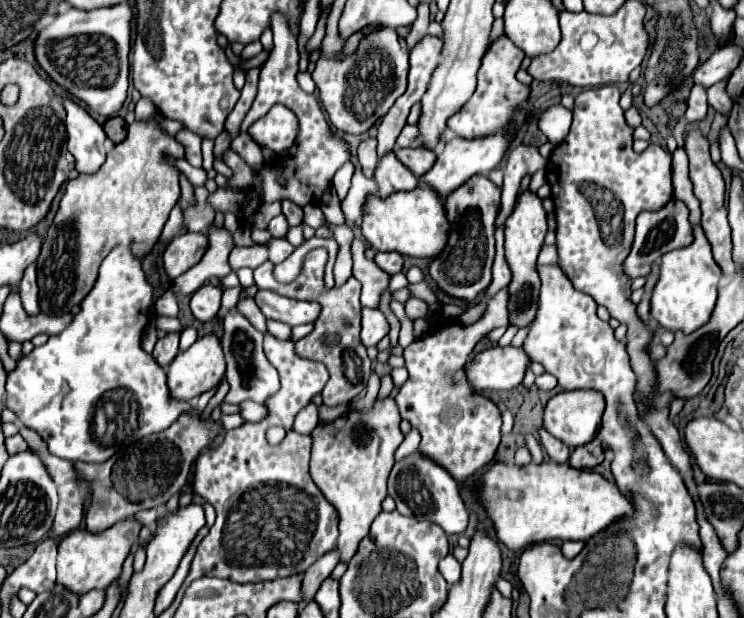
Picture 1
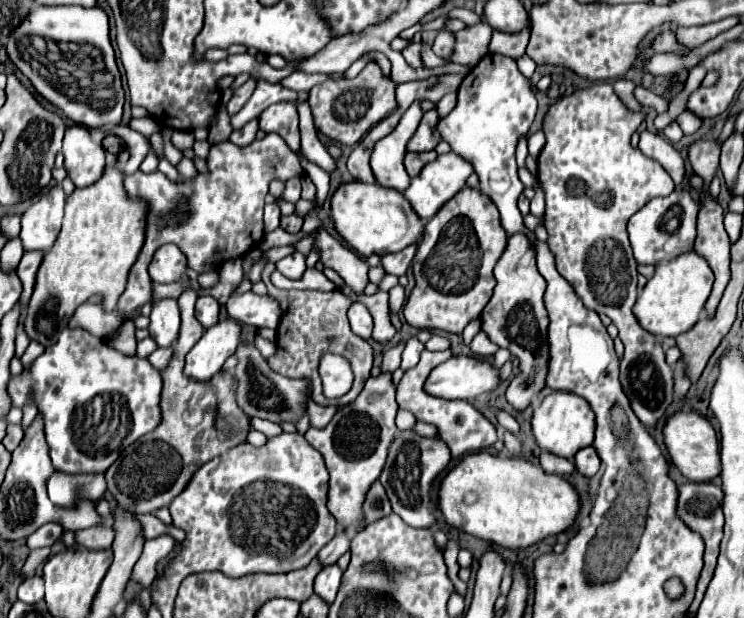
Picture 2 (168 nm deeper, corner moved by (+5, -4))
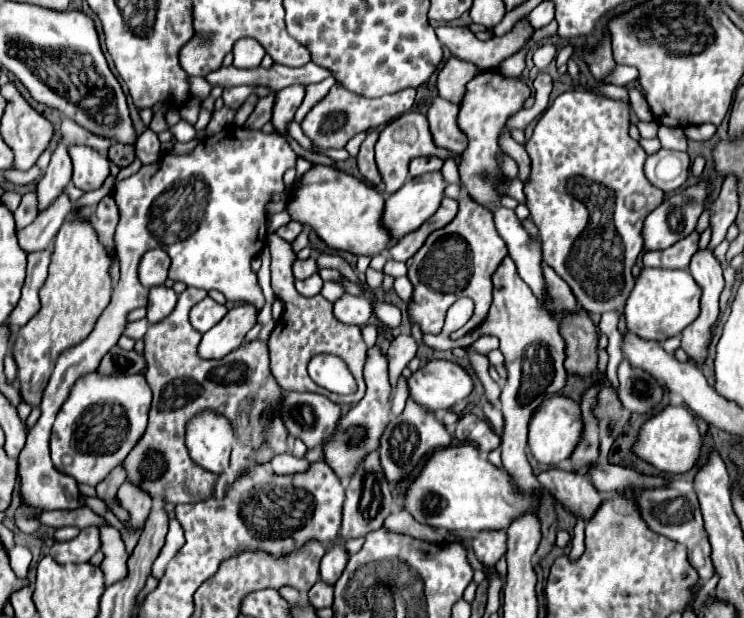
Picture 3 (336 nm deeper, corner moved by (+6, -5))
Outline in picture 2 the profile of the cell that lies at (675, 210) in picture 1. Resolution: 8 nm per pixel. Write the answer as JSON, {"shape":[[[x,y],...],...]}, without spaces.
{"shape":[[[675,189],[667,197],[657,197],[649,201],[641,211],[637,211],[629,221],[629,241],[637,265],[657,265],[669,261],[679,253],[691,251],[697,237],[697,213],[699,203],[691,199],[687,189]]]}

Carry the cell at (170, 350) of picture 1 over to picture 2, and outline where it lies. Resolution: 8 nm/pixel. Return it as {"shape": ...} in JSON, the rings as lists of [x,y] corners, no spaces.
{"shape":[[[159,299],[151,311],[149,333],[159,347],[171,347],[179,339],[181,311],[175,299]]]}

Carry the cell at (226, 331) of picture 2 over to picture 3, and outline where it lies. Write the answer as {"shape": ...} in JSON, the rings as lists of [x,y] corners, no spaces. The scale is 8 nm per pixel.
{"shape":[[[238,304],[228,310],[228,314],[202,336],[198,354],[206,360],[224,358],[228,352],[236,350],[246,332],[256,324],[258,310],[252,304]]]}

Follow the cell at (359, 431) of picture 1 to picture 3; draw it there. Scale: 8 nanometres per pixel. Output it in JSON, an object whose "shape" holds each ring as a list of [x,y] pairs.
{"shape":[[[378,346],[368,348],[368,352],[366,352],[364,378],[366,378],[366,384],[368,384],[366,396],[360,400],[360,404],[356,404],[348,414],[342,416],[334,438],[324,444],[326,462],[334,468],[334,472],[340,476],[340,480],[348,480],[352,476],[352,470],[356,470],[356,466],[364,460],[364,456],[378,448],[380,434],[384,432],[384,426],[388,424],[392,388],[390,388],[390,382],[388,382],[388,360],[380,352]]]}

